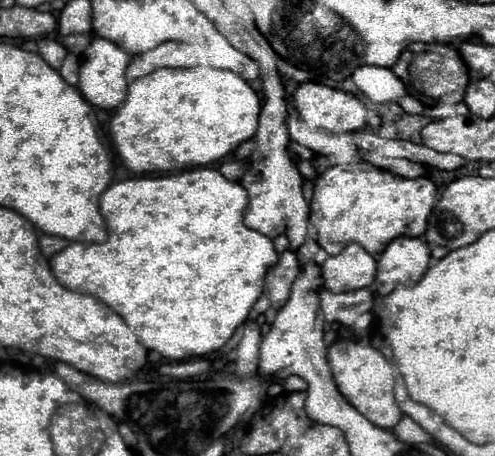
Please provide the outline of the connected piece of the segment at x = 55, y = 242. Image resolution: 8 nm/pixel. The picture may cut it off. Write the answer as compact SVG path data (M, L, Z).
M40 234L38 242L40 242L42 256L46 256L46 258L50 258L52 254L56 254L58 250L62 250L64 246L70 244L66 238L62 238L62 236L50 236L50 234Z

